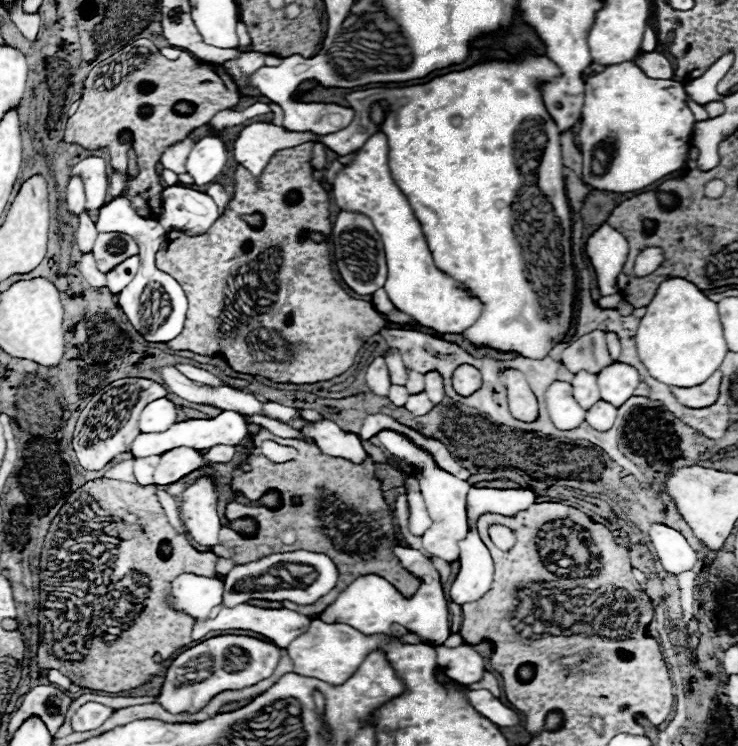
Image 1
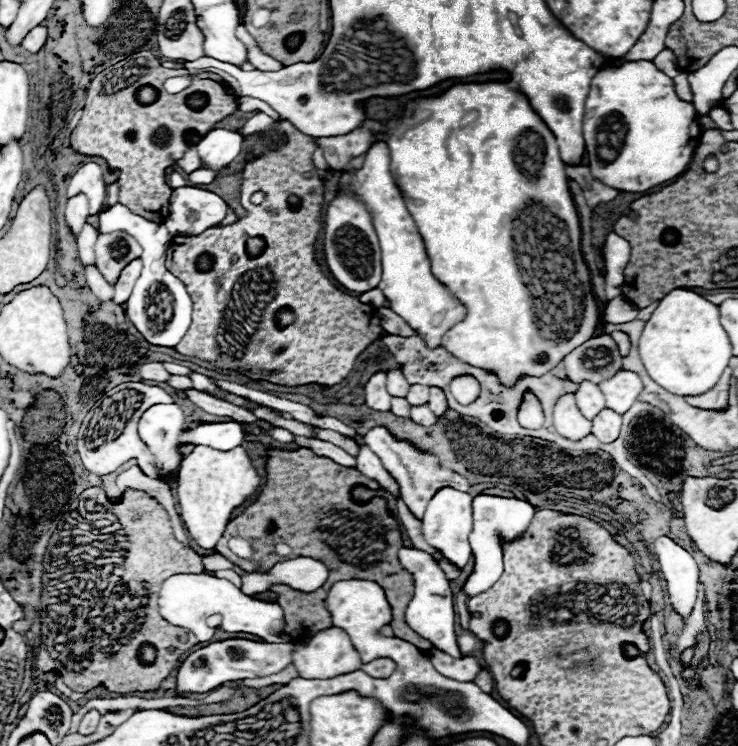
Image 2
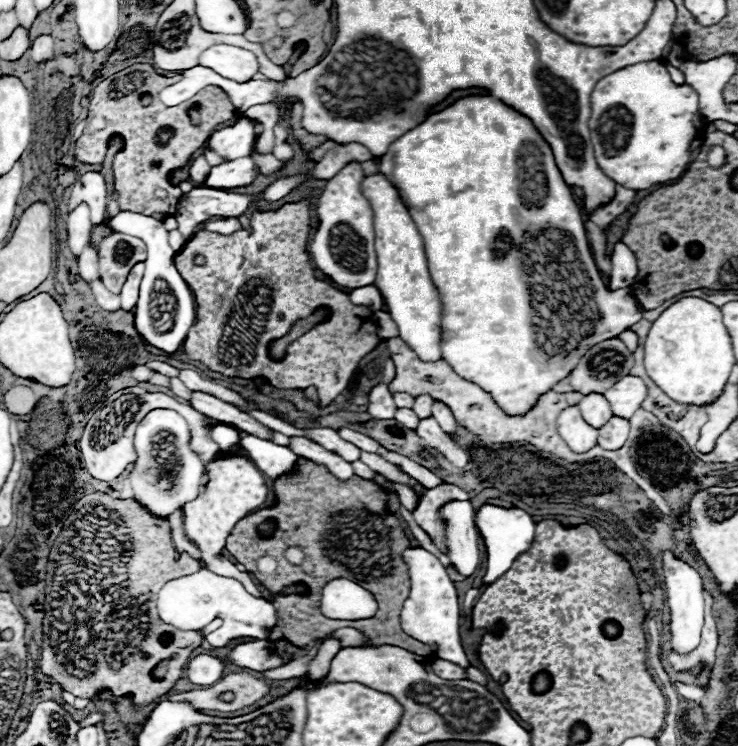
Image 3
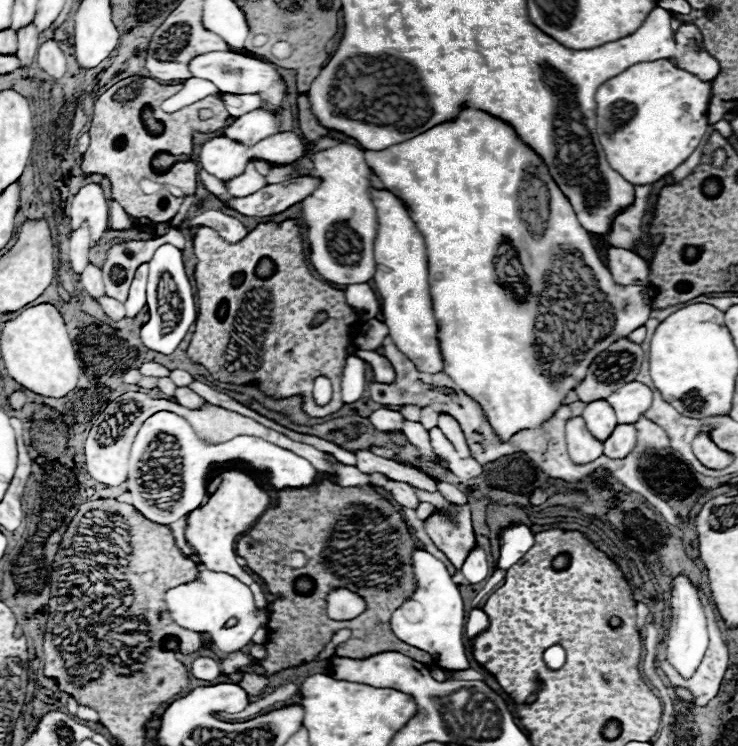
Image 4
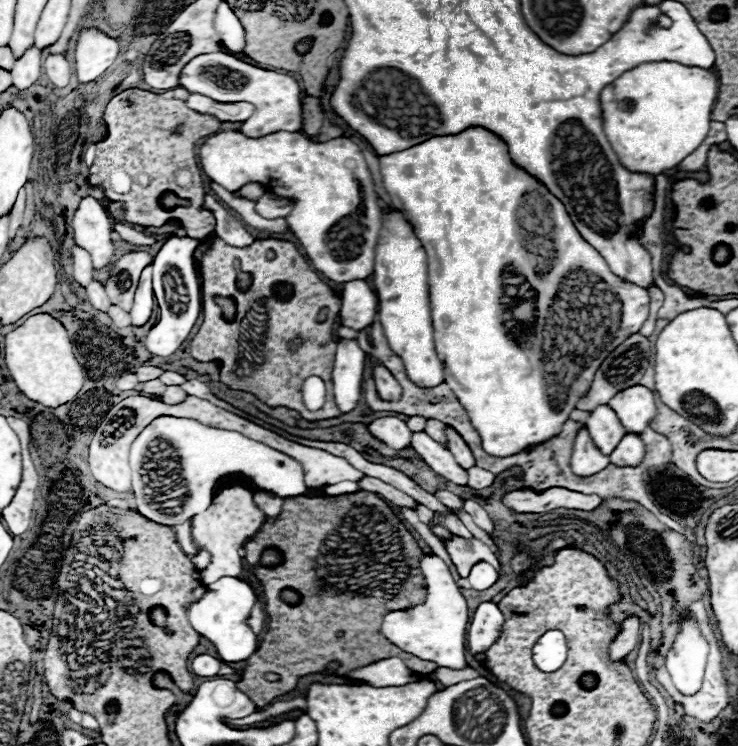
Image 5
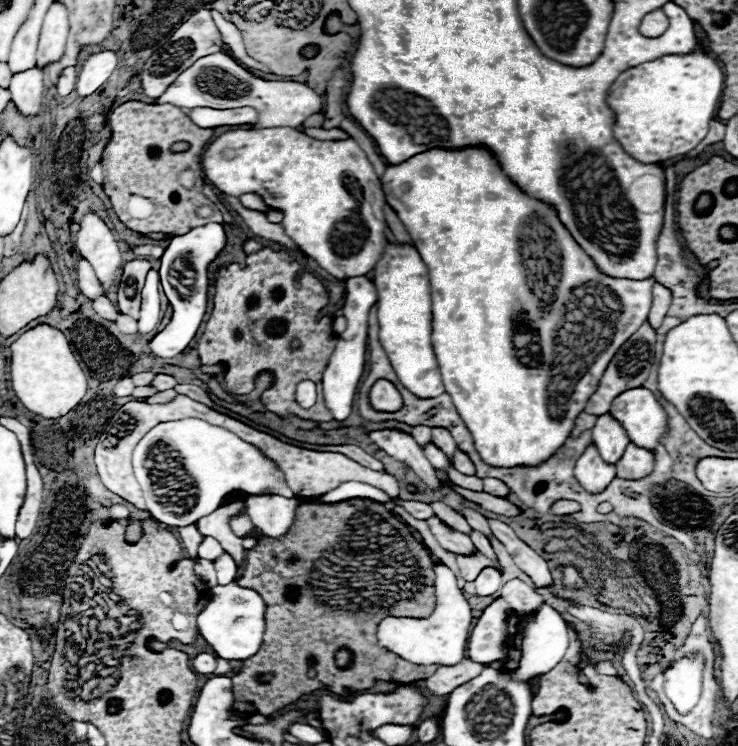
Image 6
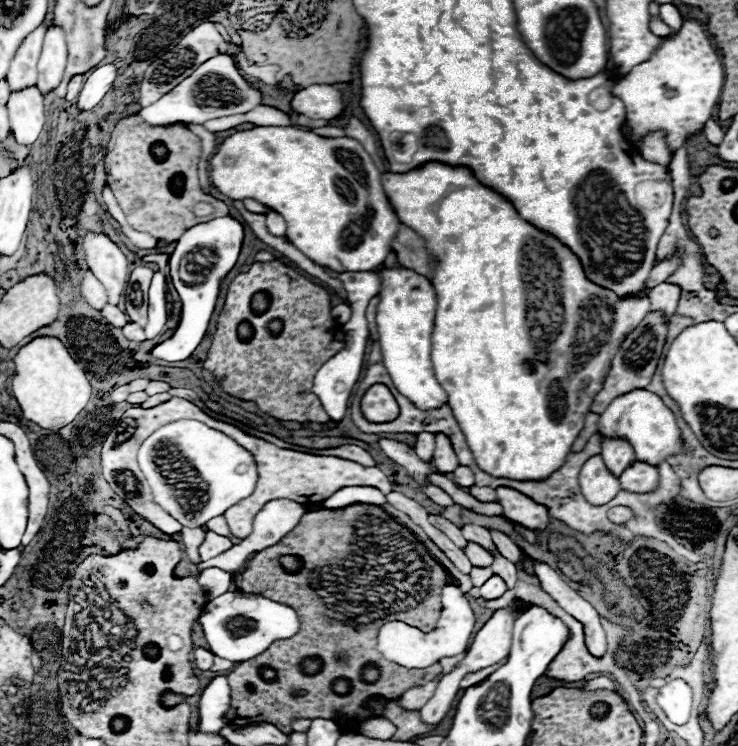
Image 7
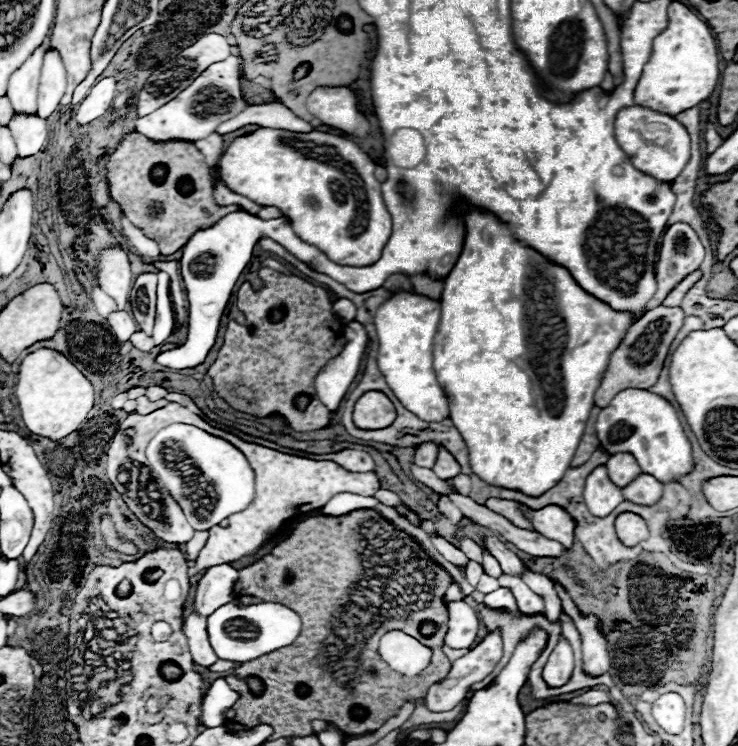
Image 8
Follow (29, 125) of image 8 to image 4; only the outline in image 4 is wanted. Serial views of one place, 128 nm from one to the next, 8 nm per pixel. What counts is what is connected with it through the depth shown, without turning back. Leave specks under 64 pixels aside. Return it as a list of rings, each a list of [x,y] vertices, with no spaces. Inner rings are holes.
[[[28,24],[18,32],[18,54],[20,54],[20,64],[30,66],[32,60],[36,58],[38,50],[38,30],[34,24]]]

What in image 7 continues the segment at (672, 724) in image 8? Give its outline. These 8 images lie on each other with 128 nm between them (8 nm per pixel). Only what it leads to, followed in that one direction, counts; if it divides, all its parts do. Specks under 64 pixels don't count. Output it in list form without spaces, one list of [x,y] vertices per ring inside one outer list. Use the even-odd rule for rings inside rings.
[[[674,678],[658,692],[658,706],[674,724],[686,724],[692,710],[692,688],[682,680]]]

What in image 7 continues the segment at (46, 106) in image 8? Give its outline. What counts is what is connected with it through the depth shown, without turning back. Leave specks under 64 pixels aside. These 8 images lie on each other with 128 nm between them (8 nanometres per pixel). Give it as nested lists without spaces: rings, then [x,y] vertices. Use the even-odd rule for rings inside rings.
[[[56,24],[48,26],[38,60],[38,86],[42,94],[60,84],[66,66],[66,56],[68,56],[68,48],[66,48],[64,30]]]

